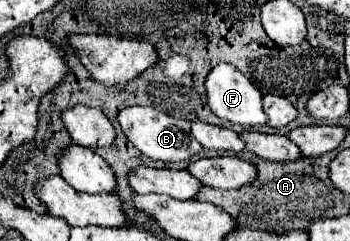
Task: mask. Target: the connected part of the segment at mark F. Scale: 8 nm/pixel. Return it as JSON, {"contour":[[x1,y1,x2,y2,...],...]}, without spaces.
{"contour":[[217,64,205,80,207,104,215,116,239,126,263,126,267,116,261,106,261,92,231,64]]}

